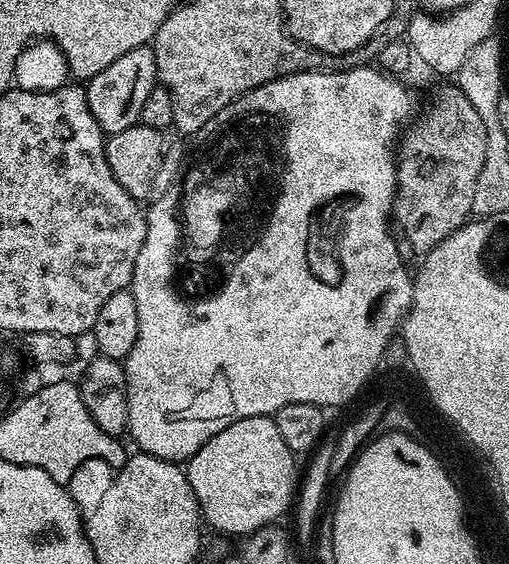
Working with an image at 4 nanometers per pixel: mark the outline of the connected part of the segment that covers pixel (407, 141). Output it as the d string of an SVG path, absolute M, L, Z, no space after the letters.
M457 86L440 89L435 94L434 101L427 106L426 113L414 125L412 124L401 133L400 143L396 148L398 166L396 220L398 216L398 224L402 227L407 242L418 251L418 254L425 254L440 242L444 242L444 238L453 234L461 224L471 219L476 180L481 167L484 166L486 127L480 114L476 114L476 106L468 102L466 95Z

